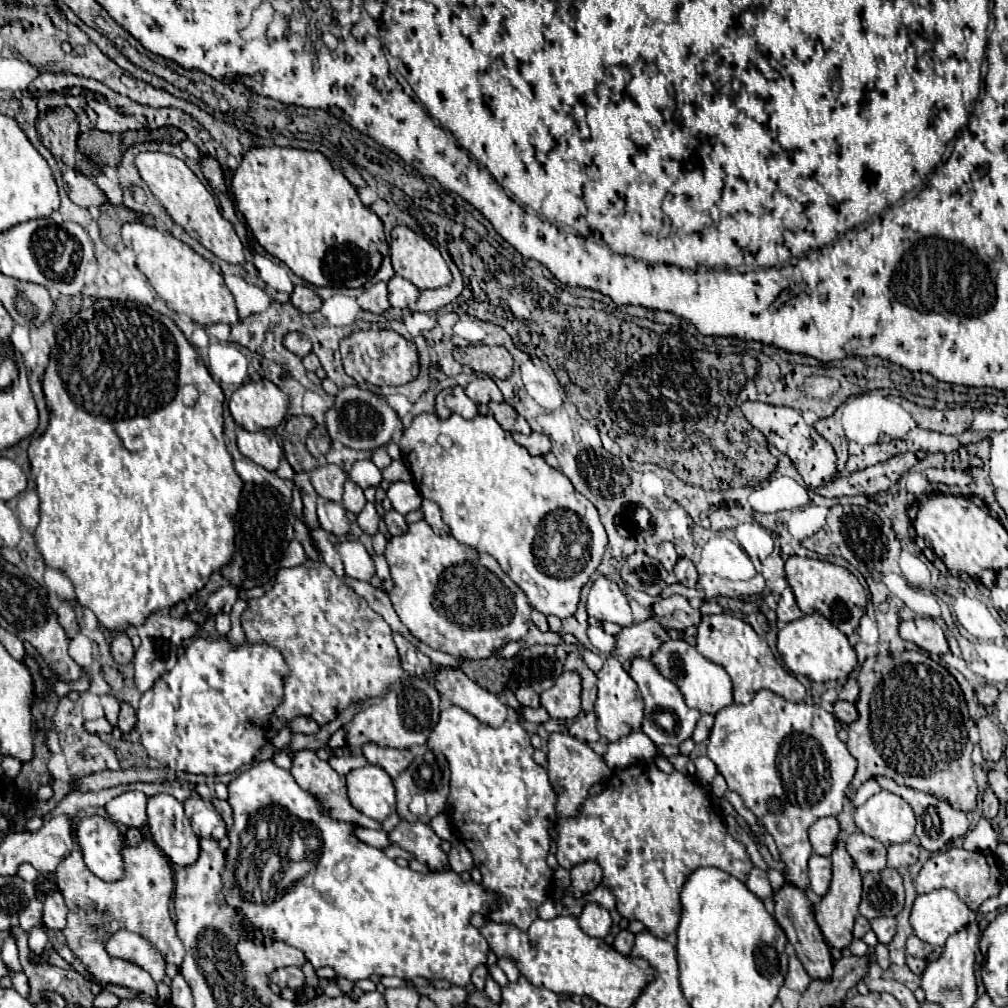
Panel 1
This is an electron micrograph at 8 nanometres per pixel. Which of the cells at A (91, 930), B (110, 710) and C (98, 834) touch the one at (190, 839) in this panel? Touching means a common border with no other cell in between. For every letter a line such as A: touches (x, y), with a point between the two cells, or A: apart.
A: touches (163, 852)
B: apart
C: apart

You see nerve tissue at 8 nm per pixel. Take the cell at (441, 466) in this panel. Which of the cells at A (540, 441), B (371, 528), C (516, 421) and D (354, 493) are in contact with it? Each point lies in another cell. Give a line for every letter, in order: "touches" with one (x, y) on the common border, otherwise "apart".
A: touches (524, 447)
B: apart
C: touches (499, 423)
D: apart

